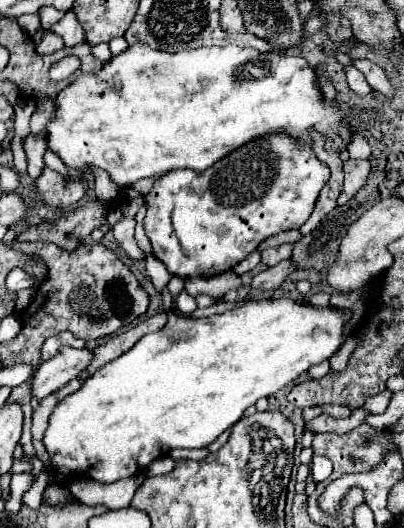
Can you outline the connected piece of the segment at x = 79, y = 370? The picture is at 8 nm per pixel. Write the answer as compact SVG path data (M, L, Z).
M62 347L56 357L42 361L38 371L34 373L34 385L32 395L42 399L60 387L64 387L70 379L80 377L92 361L90 349L74 349L74 347Z

